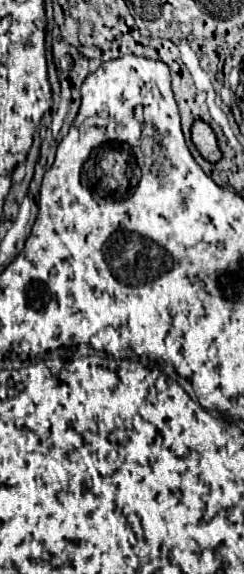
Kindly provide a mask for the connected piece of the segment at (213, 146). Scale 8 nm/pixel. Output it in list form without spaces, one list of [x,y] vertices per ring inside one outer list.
[[[195,121],[191,127],[191,139],[193,139],[193,145],[197,147],[197,151],[203,155],[203,159],[207,159],[209,163],[217,163],[221,159],[221,149],[217,145],[217,137],[207,123]]]

